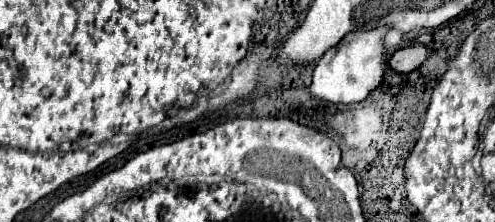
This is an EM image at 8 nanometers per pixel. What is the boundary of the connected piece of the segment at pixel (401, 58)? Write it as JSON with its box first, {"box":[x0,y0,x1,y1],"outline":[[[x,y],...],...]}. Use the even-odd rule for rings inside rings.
{"box":[389,43,433,73],"outline":[[[415,43],[395,51],[389,61],[389,67],[397,73],[409,73],[409,71],[415,71],[419,65],[423,65],[431,57],[431,53],[433,53],[431,47]]]}

